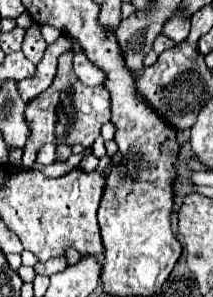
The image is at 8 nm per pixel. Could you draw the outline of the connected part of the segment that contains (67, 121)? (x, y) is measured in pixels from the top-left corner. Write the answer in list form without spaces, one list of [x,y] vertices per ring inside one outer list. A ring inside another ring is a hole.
[[[68,49],[60,55],[58,73],[50,89],[34,97],[34,101],[26,103],[26,125],[30,125],[30,141],[26,141],[22,165],[34,165],[36,153],[44,143],[80,143],[84,147],[92,147],[100,137],[100,127],[110,121],[110,93],[102,87],[88,87],[74,77],[72,67],[74,51]]]

